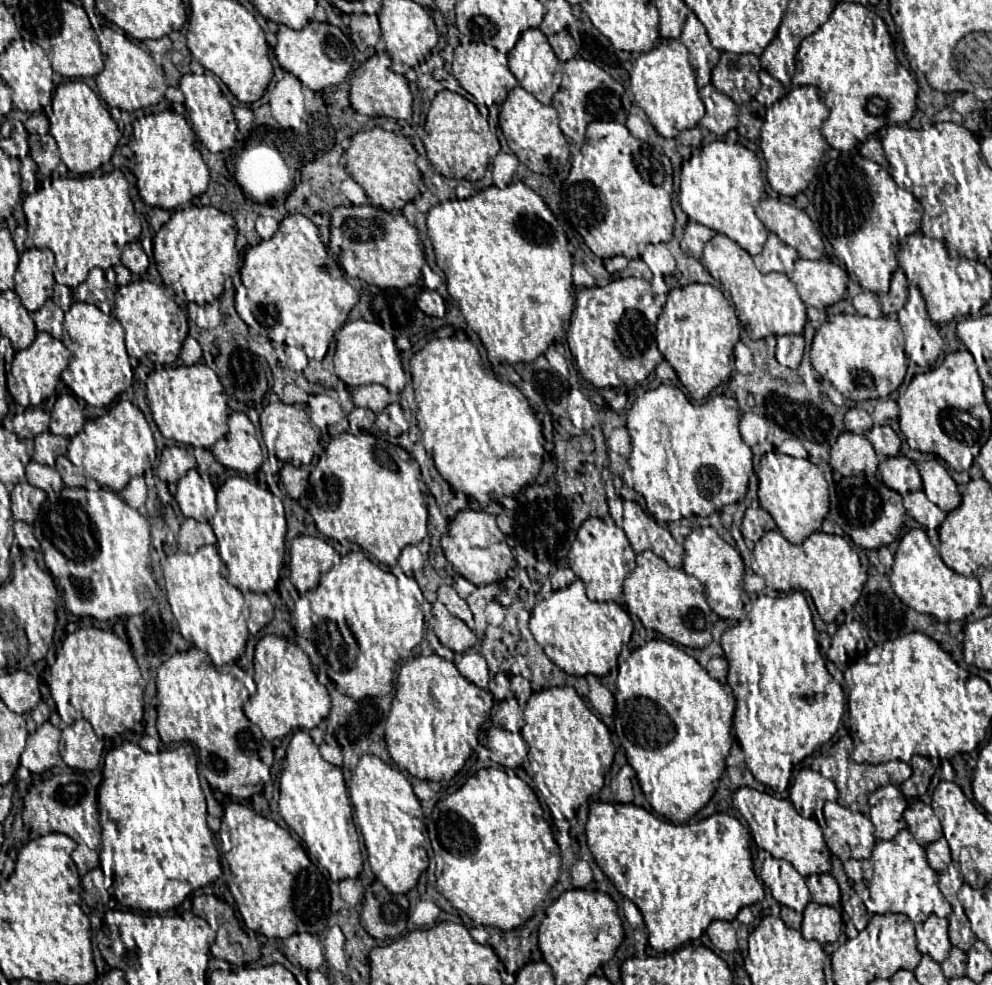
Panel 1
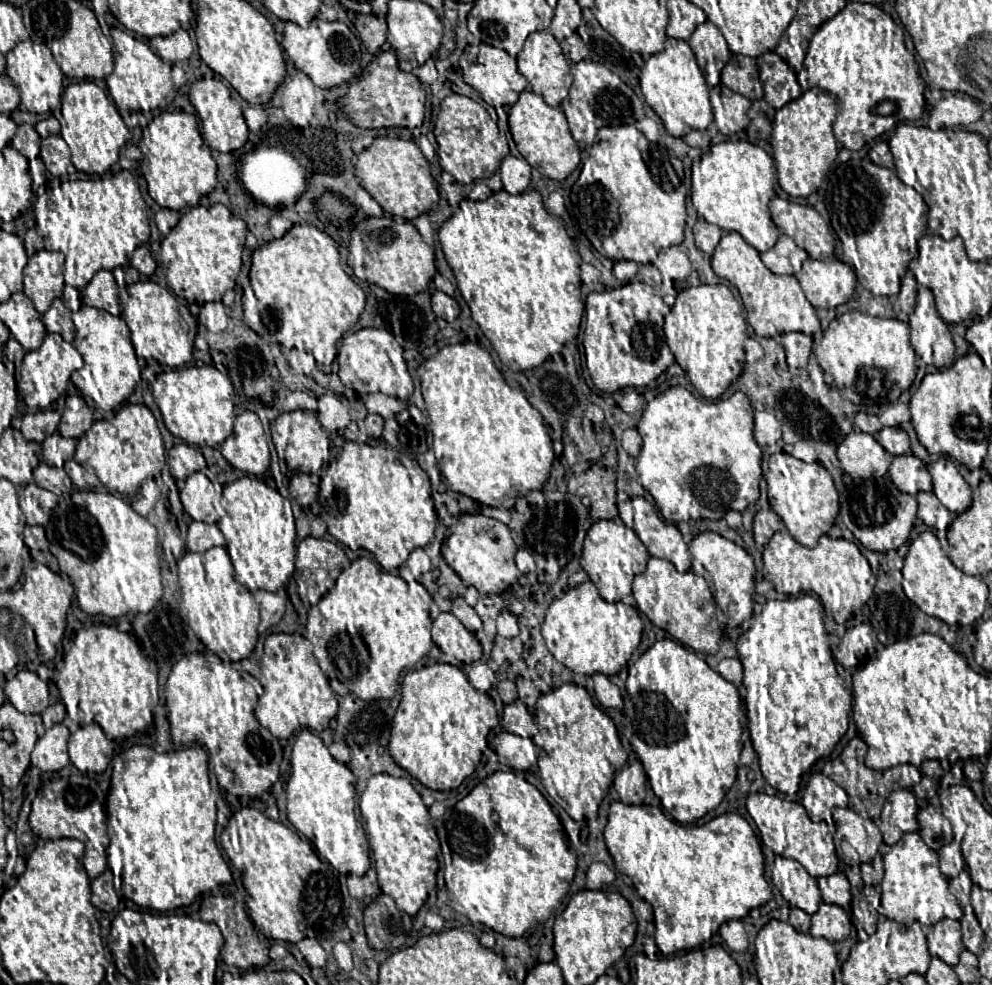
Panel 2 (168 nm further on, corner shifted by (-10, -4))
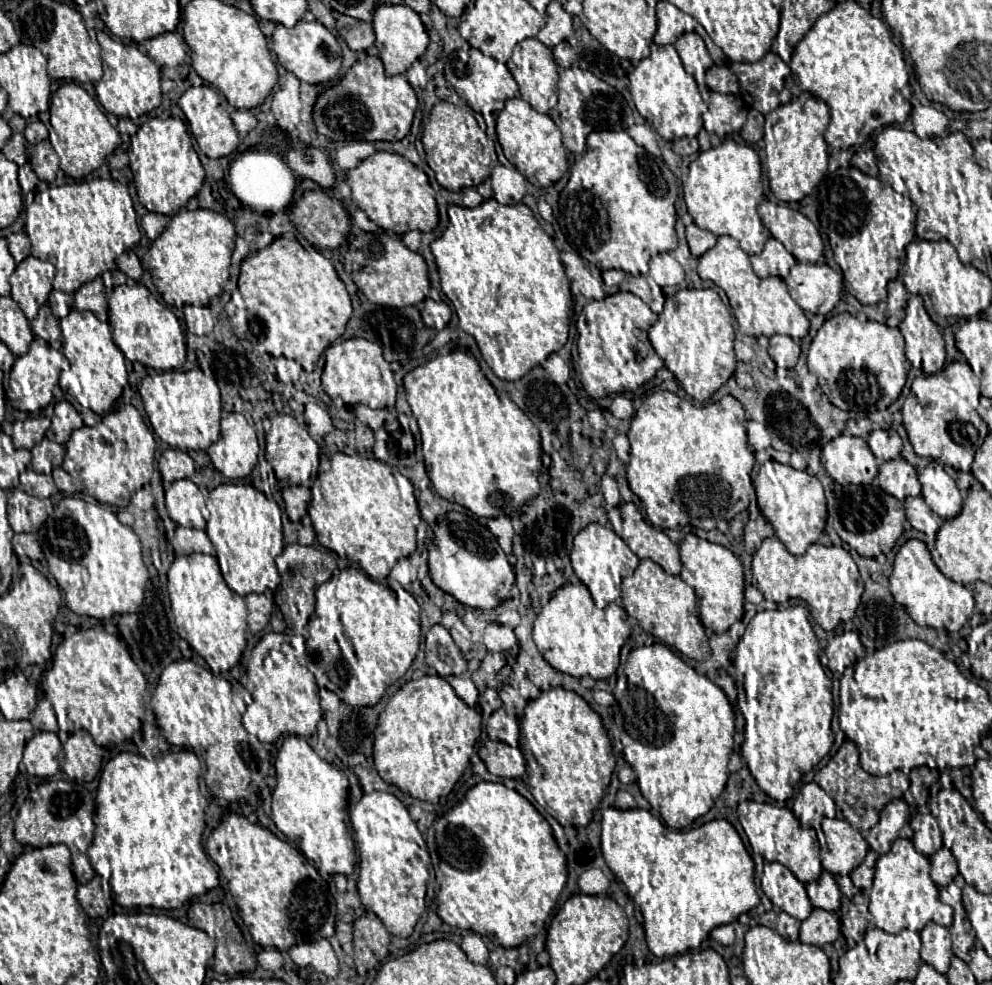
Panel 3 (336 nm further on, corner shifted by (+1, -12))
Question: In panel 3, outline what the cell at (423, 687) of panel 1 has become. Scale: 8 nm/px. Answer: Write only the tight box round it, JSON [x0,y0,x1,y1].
[374,676,481,802]

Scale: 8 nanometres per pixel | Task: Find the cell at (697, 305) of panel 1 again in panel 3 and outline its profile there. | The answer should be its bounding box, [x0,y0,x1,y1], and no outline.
[648,288,736,402]

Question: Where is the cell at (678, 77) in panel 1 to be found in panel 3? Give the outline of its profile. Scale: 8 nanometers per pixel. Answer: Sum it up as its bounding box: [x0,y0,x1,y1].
[630,46,704,140]

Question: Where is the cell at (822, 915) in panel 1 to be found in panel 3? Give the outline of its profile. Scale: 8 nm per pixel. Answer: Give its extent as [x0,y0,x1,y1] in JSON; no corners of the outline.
[800,908,840,946]

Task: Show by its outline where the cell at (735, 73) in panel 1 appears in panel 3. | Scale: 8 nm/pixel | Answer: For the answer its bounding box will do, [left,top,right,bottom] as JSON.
[706,66,738,94]

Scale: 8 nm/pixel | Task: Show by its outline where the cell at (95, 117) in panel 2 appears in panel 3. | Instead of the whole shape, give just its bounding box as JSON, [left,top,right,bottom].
[48,84,121,180]

